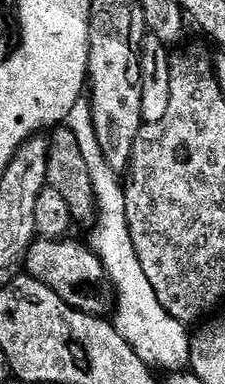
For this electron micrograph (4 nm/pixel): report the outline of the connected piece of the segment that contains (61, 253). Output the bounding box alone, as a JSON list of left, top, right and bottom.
[25,237,115,316]

